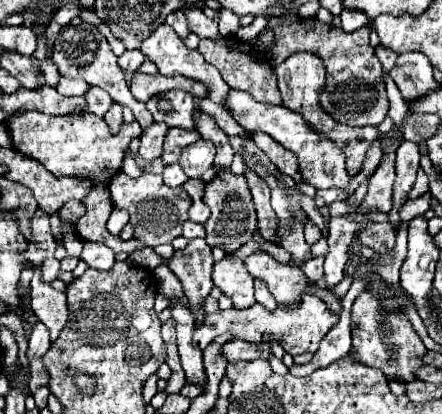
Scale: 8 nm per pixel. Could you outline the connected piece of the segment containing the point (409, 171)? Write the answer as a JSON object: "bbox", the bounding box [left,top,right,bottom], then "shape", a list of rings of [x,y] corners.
{"bbox":[390,141,420,223],"shape":[[[402,141],[396,151],[396,185],[394,185],[394,209],[390,211],[390,221],[398,223],[400,217],[396,211],[406,201],[406,193],[416,181],[420,169],[420,147],[412,141]]]}

